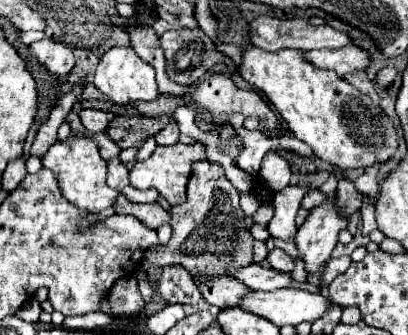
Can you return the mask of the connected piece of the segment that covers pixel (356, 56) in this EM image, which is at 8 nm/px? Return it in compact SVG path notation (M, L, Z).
M345 46L343 50L311 50L311 52L303 52L303 58L311 62L315 68L333 70L339 76L357 70L367 70L367 66L371 64L369 54L357 46Z

